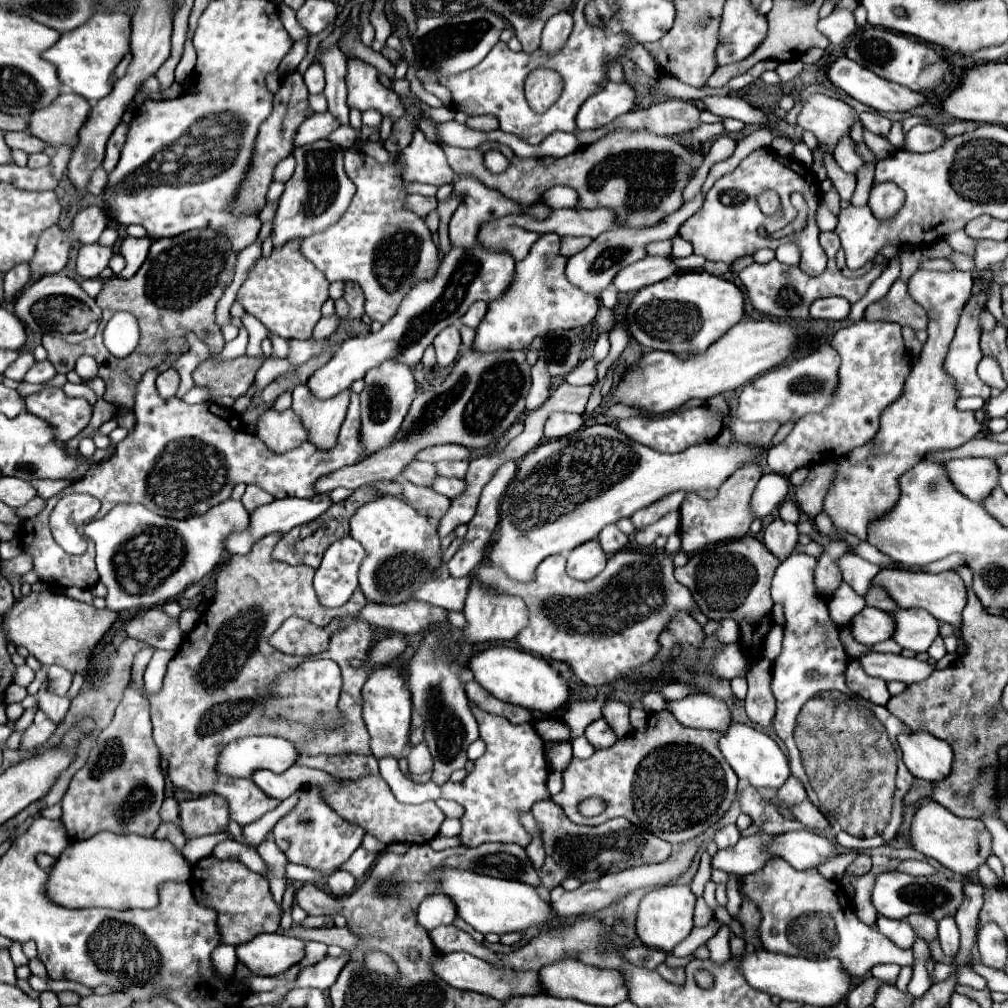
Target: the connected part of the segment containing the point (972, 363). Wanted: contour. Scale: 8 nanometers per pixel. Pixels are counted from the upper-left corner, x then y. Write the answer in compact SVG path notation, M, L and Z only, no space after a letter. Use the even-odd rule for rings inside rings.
M981 291L977 295L973 295L967 305L963 307L963 313L961 313L961 319L959 319L959 325L957 325L957 333L953 337L953 343L949 347L949 353L947 353L947 359L945 359L945 369L947 373L955 379L955 385L957 385L957 391L961 397L969 397L969 395L977 395L977 397L983 397L983 399L989 399L991 395L991 387L985 385L979 375L977 375L977 365L983 357L981 349L979 349L979 315L981 311L985 309L987 305L987 299L989 299L989 293ZM975 333L977 333L977 343L975 343Z

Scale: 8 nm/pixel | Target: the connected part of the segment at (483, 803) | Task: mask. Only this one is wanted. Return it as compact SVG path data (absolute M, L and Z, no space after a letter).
M471 703L471 713L475 715L481 731L481 741L485 741L487 749L485 753L475 761L473 771L461 781L461 783L445 783L443 787L429 783L415 783L407 779L397 765L395 757L381 757L379 759L379 771L381 777L391 787L393 795L401 803L417 805L417 801L427 799L451 799L465 807L465 815L461 817L463 829L461 839L467 847L479 847L487 841L497 843L517 843L521 847L527 847L531 841L531 835L525 831L525 827L519 821L519 815L529 813L531 807L537 801L549 799L551 793L547 789L547 761L545 761L545 749L543 739L537 735L535 727L531 723L513 725L505 717L487 713L479 709L475 703Z

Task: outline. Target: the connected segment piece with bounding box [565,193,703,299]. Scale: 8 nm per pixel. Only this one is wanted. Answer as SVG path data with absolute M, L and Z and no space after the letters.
M699 193L693 201L681 205L679 211L675 211L671 217L665 217L659 225L655 225L651 229L635 229L633 231L633 229L619 229L617 227L613 231L601 233L599 237L595 237L591 241L591 245L587 245L583 251L579 251L579 253L575 253L575 255L571 255L567 259L567 267L565 267L567 279L577 289L581 289L585 293L591 293L591 295L595 295L599 299L601 291L609 287L609 283L613 281L613 277L615 277L615 273L619 269L623 269L623 267L627 267L627 265L631 265L631 263L635 263L635 261L639 261L639 259L645 257L643 245L647 245L651 241L663 241L667 237L675 237L677 231L679 231L679 227L681 227L681 223L687 221L691 215L695 215L701 209L701 205L703 205L703 195Z

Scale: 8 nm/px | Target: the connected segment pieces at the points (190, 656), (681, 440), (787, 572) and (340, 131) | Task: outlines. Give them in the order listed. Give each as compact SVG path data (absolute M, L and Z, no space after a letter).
M269 533L265 537L261 537L259 541L255 541L253 549L247 555L233 555L231 561L227 565L223 565L223 569L217 575L217 595L215 599L207 605L205 613L201 615L197 627L187 635L187 639L183 641L181 649L177 651L177 655L169 661L167 673L165 673L165 683L163 689L157 695L147 695L149 703L151 703L151 723L153 723L153 739L161 751L161 757L169 761L169 769L167 775L171 779L171 783L179 789L191 791L193 795L207 795L207 793L217 793L221 797L225 797L227 805L229 805L230 818L236 821L241 827L257 821L259 817L263 817L267 811L275 809L279 805L279 801L269 799L267 795L263 795L263 791L253 783L251 779L233 779L230 777L215 777L215 757L217 751L225 746L227 741L239 739L239 737L247 737L247 735L277 735L277 737L285 737L291 743L297 743L297 751L299 753L307 753L307 755L337 755L337 753L361 753L361 755L370 755L371 749L369 745L370 736L365 727L365 721L361 717L361 705L363 705L363 697L361 697L361 687L369 677L369 671L365 669L353 669L349 665L351 659L361 659L365 661L367 653L371 651L373 645L373 633L371 627L365 621L353 621L351 625L347 625L347 629L339 629L339 633L331 635L329 639L329 647L319 653L319 659L333 659L342 671L342 691L341 699L339 699L339 711L343 713L343 725L335 731L311 731L307 725L301 723L283 723L283 721L269 721L263 717L263 709L261 709L261 691L283 671L293 669L293 665L301 665L303 661L307 661L309 657L297 657L297 655L283 655L281 651L273 649L269 645L269 637L281 627L281 623L285 619L289 619L291 615L301 617L305 621L311 621L317 627L325 627L331 619L335 617L343 617L343 615L355 615L359 613L359 609L367 603L367 599L363 597L361 589L357 589L353 593L353 597L339 609L325 609L313 589L313 575L315 569L313 567L291 567L287 563L275 561L271 557L273 547L277 545L277 541L283 537L283 533Z
M695 407L689 409L685 413L677 413L671 417L663 417L663 419L649 419L643 415L637 417L627 417L627 419L617 419L617 427L631 437L633 441L639 441L659 453L681 453L685 449L689 449L691 445L697 443L705 443L705 441L715 441L719 431L723 429L723 423L719 421L719 417L715 417L707 407Z
M791 553L787 561L781 561L773 585L771 585L771 599L773 603L781 603L785 611L785 625L783 625L783 649L779 657L773 661L773 695L777 699L777 713L773 719L775 733L783 739L787 753L789 753L789 767L791 775L803 783L809 797L815 797L815 791L809 785L805 775L801 755L797 751L793 729L797 723L797 715L807 699L817 695L817 689L831 689L851 695L851 689L845 683L845 669L849 665L849 657L845 645L839 639L839 625L829 615L827 597L821 597L815 587L815 567L817 559L807 553Z
M341 125L328 136L328 140L338 147L351 148L357 137L357 130L344 130L344 126Z

